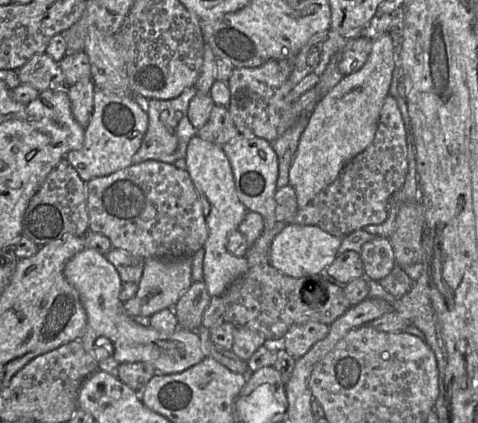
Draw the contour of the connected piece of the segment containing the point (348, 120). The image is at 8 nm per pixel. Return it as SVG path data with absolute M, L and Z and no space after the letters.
M382 34L373 40L371 53L364 66L357 72L344 75L336 86L321 97L301 135L289 172L289 185L295 190L299 208L308 205L316 195L333 183L347 163L373 142L380 112L389 94L393 71L397 64L397 50L390 34Z

